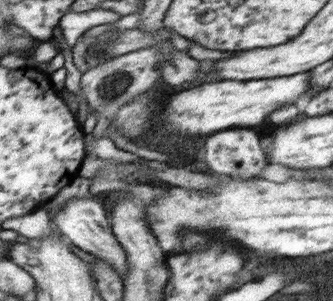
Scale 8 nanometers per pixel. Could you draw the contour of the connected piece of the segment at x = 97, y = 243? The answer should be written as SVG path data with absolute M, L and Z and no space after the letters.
M91 194L83 198L74 198L68 200L66 206L54 217L54 221L60 230L64 232L72 243L82 250L94 254L101 259L110 261L122 275L122 279L126 280L130 273L130 262L128 262L128 252L113 229L113 224L109 218L107 204L102 204L98 197Z

